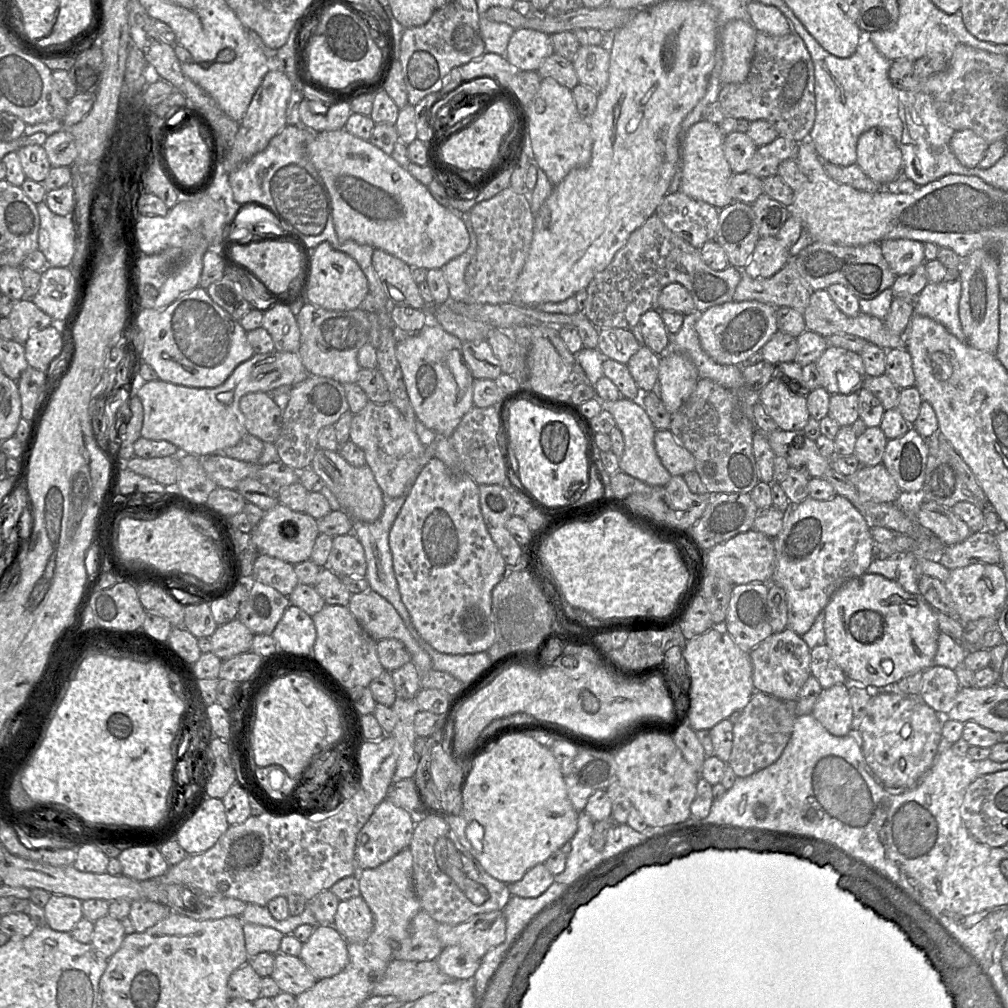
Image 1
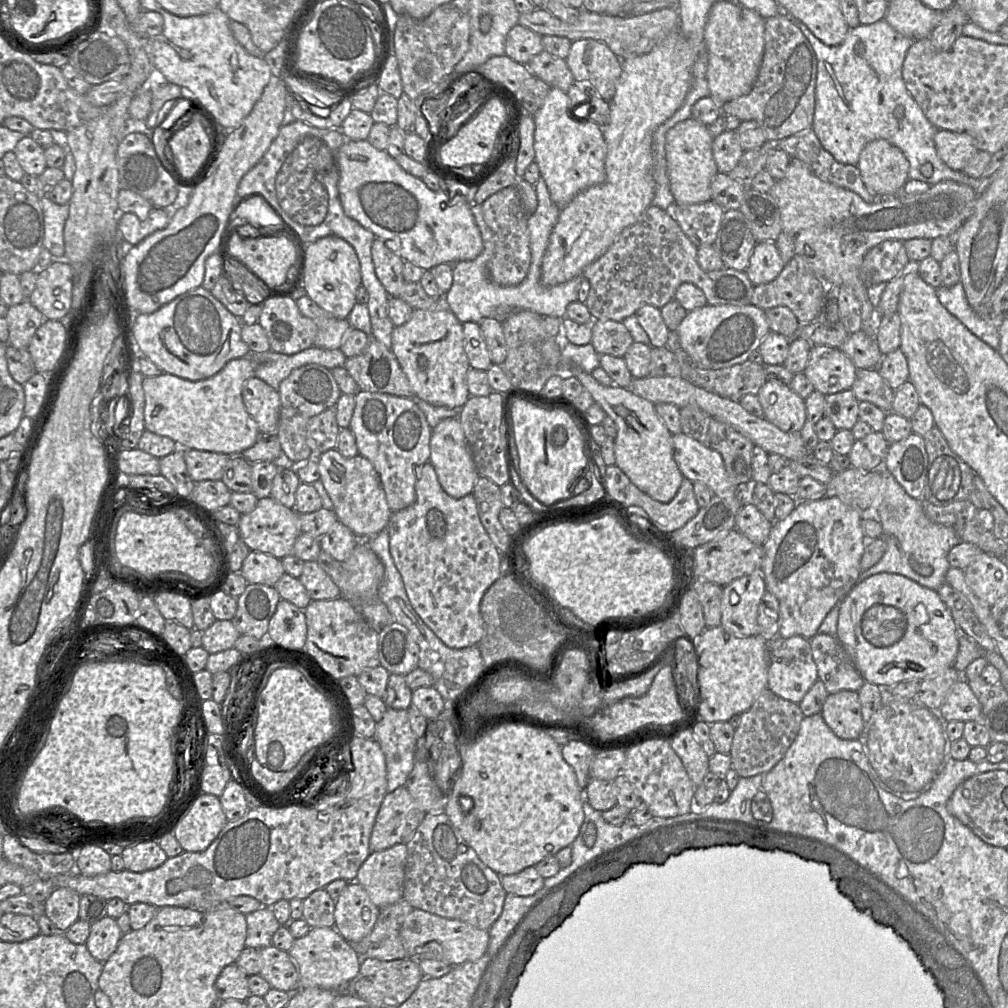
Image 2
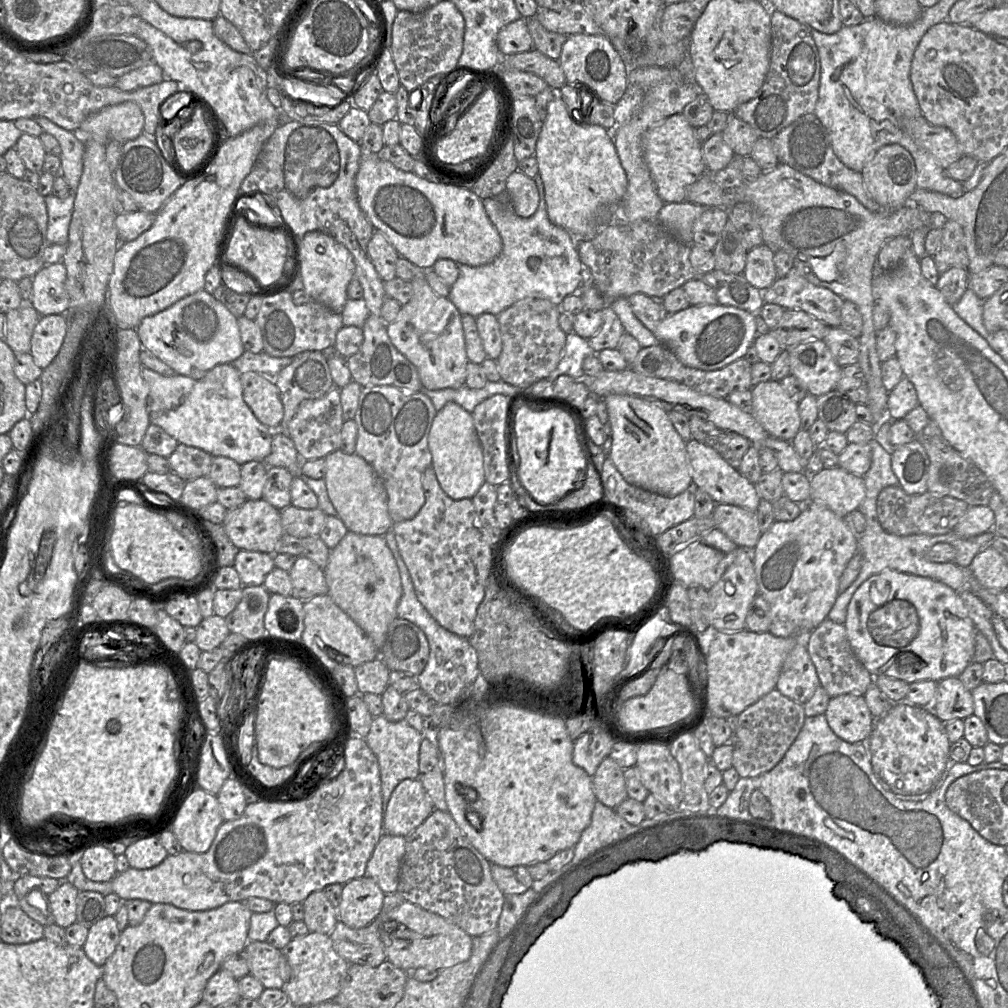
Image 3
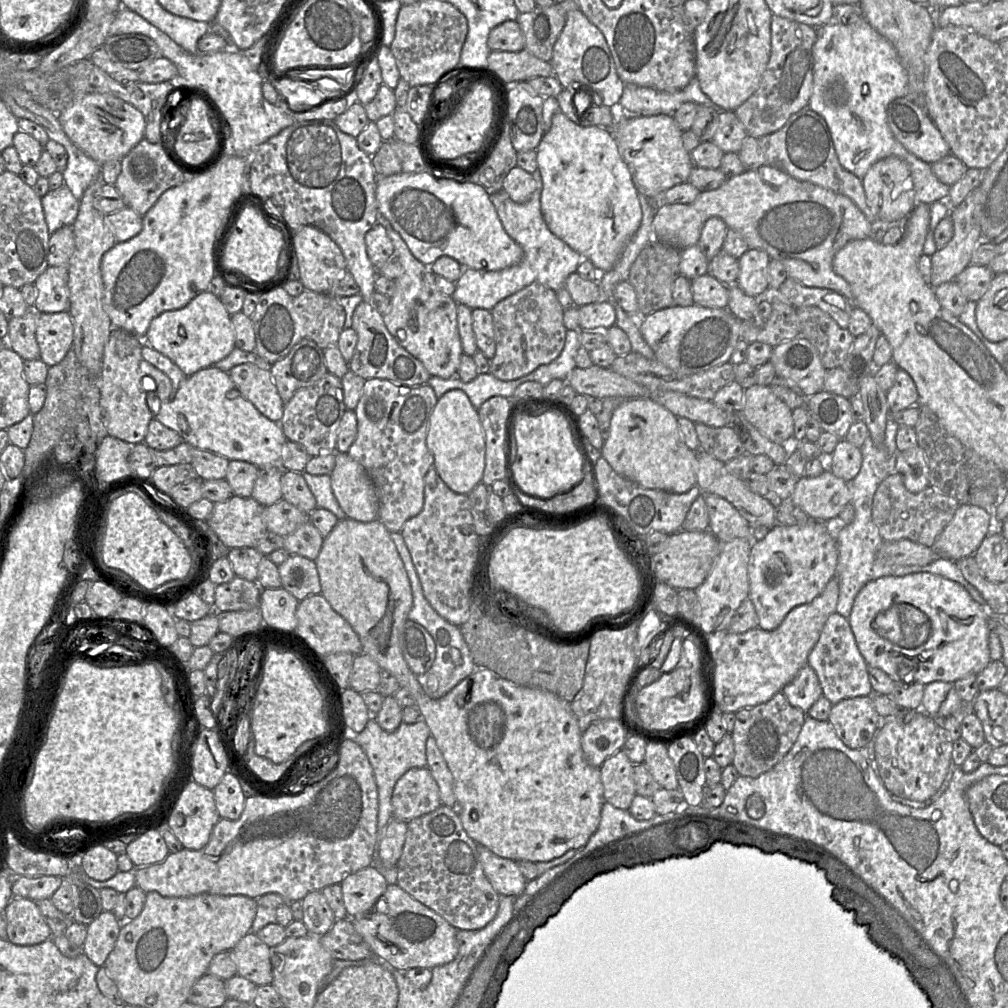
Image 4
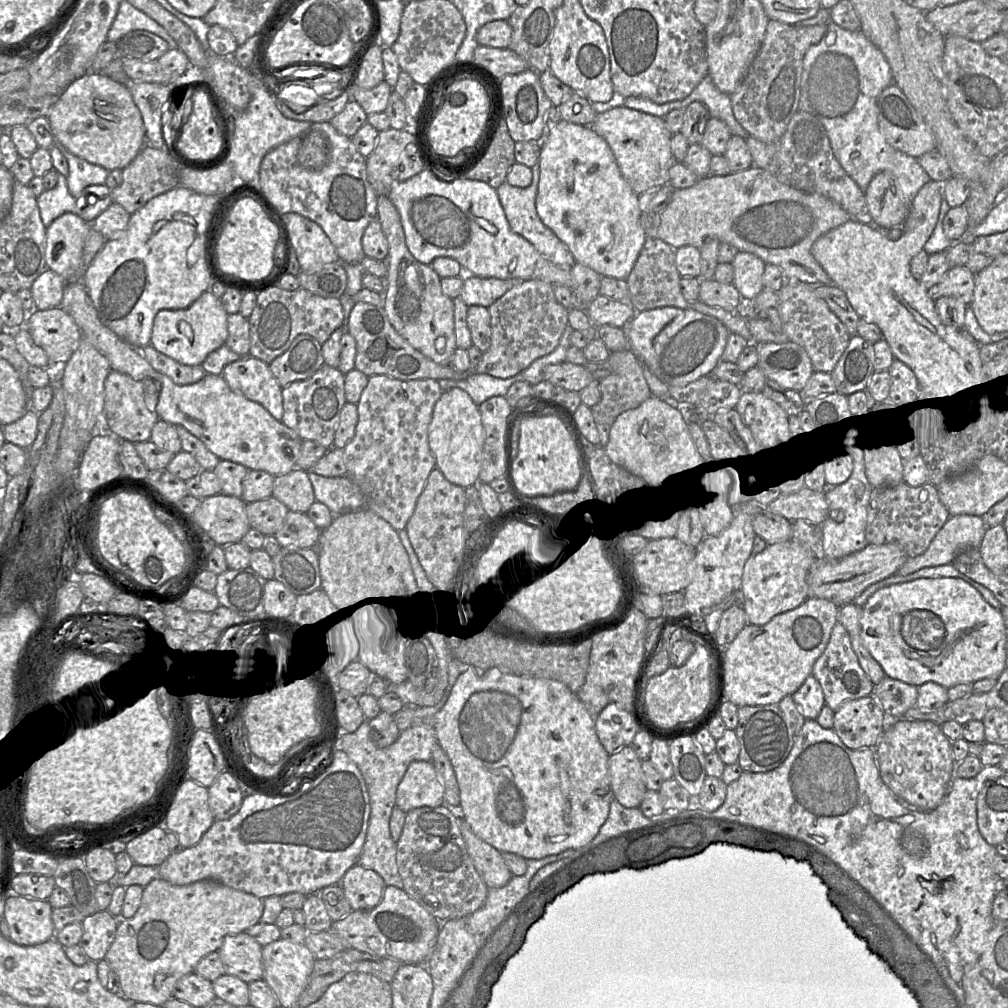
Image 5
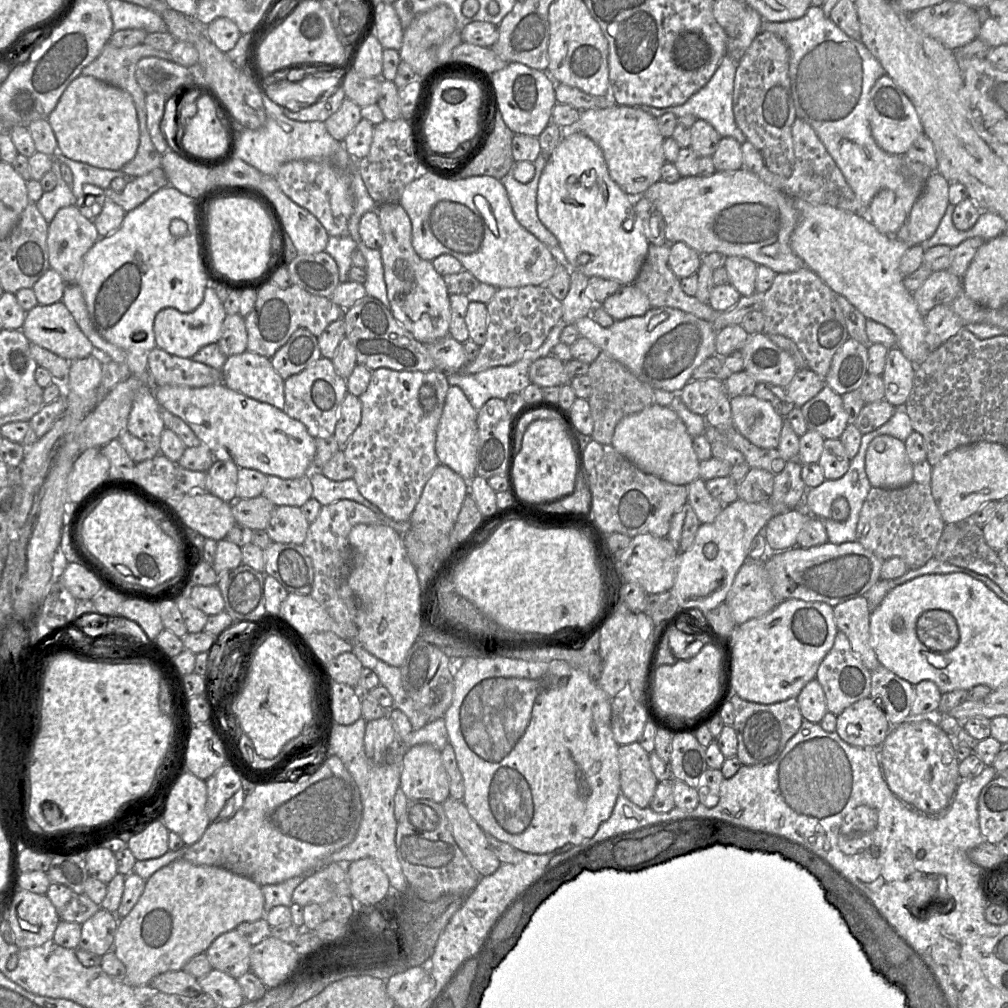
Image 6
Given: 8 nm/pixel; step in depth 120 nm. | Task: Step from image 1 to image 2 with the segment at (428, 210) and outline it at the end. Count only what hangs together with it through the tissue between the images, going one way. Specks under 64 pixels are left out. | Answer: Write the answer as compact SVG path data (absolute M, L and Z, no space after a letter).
M346 140L337 152L338 191L343 211L349 218L370 230L405 262L424 270L440 264L474 260L483 251L483 240L471 205L452 200L445 191L431 191L422 179L407 173L386 150L378 150L367 140Z

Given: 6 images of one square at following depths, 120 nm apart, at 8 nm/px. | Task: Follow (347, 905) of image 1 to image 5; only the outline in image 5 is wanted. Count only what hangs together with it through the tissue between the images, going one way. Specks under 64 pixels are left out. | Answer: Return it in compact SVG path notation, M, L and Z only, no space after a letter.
M356 864L340 883L352 910L371 910L382 899L386 884L375 871Z

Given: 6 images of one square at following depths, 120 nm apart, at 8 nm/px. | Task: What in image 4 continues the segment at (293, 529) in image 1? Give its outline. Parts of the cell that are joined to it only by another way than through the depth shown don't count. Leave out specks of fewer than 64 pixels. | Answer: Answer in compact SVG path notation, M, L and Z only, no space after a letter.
M233 495L224 502L215 503L212 513L206 520L207 525L229 549L255 548L257 541L268 531L263 521L263 506L255 499Z

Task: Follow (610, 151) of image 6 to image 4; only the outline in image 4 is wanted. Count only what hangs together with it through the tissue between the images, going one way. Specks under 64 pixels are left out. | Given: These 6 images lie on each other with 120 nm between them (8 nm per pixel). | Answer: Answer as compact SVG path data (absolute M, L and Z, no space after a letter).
M673 115L623 118L608 128L623 161L628 166L638 193L654 198L675 185L688 182L694 163L683 146L682 133Z

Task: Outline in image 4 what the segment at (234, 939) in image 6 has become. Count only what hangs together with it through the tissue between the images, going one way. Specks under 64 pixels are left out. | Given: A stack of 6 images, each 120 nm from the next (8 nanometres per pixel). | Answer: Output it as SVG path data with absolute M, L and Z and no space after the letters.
M250 931L246 934L231 952L238 975L257 986L272 984L271 948L259 939L256 933Z

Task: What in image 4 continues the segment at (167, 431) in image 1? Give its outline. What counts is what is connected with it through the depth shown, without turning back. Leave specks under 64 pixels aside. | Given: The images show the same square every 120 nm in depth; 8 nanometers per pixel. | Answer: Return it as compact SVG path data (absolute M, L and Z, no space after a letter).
M144 359L140 361L139 370L142 372L142 377L150 376L157 384L156 390L149 391L153 393L155 391L159 398L159 404L157 403L151 408L155 415L154 418L177 432L184 442L195 448L220 454L230 461L246 461L258 468L281 468L282 447L287 438L280 424L265 417L250 401L244 398L228 372L215 366L204 368L191 376L187 376L176 388L164 372Z

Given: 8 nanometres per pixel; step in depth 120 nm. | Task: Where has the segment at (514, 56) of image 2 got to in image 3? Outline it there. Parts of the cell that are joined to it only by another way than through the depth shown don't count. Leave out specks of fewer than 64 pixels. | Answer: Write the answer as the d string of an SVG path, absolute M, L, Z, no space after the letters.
M521 18L504 26L497 34L497 47L502 56L528 52L534 49L527 20Z

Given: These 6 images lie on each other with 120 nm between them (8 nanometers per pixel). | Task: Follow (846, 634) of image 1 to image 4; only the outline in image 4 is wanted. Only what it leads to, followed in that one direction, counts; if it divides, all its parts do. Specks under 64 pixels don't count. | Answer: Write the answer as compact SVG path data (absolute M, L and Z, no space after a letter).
M912 573L905 576L884 576L868 582L857 594L851 614L848 618L857 647L868 666L879 668L885 672L896 684L921 683L927 685L932 682L952 682L967 677L978 675L992 661L989 651L989 620L992 618L986 606L975 602L967 590L960 584L945 577L931 573Z

